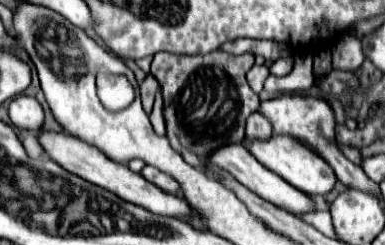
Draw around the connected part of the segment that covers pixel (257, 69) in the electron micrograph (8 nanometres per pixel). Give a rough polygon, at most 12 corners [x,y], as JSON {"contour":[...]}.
{"contour":[[253,65],[247,73],[247,83],[253,93],[263,91],[263,81],[269,69]]}

